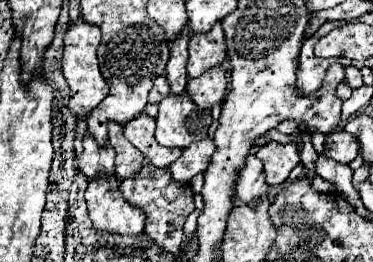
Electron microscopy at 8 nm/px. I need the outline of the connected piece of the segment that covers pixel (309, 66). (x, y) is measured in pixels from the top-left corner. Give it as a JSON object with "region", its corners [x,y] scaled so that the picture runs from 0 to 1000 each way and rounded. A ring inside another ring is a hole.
{"region":[[[847,126],[839,141],[828,141],[818,164],[812,164],[812,187],[807,187],[807,218],[802,218],[802,256],[796,256],[796,302],[791,302],[791,340],[802,363],[823,370],[823,363],[839,363],[866,302],[871,302],[871,271],[882,248],[909,237],[920,252],[949,248],[949,229],[936,229],[930,221],[869,221],[858,225],[845,218],[839,202],[839,179],[845,164],[855,156],[858,137]]]}

